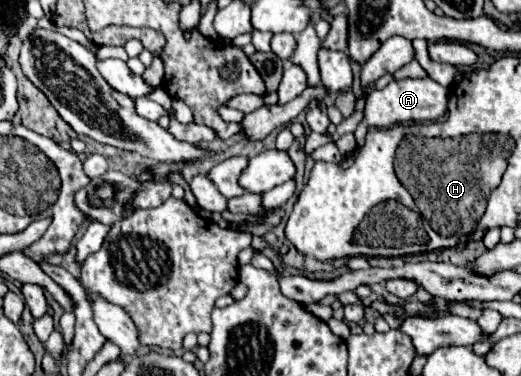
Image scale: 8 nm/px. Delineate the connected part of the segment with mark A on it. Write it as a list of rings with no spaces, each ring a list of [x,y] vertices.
[[[404,78],[394,80],[382,90],[372,90],[366,100],[364,122],[376,128],[388,128],[402,122],[424,122],[424,120],[438,120],[448,110],[448,88],[440,86],[432,78]]]

